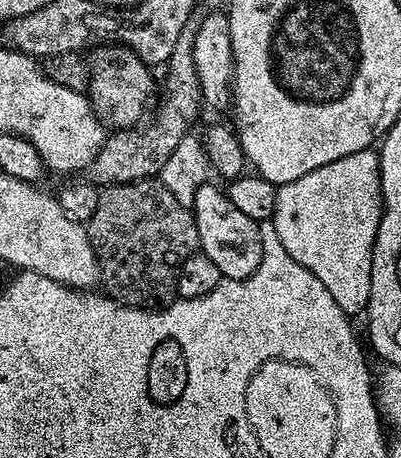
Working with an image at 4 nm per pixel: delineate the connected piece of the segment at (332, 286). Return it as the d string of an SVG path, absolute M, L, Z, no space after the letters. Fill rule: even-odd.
M373 147L360 150L356 154L348 154L336 162L328 162L328 166L320 166L320 170L312 170L312 174L304 174L304 178L296 178L296 182L288 182L278 188L276 210L272 217L272 231L280 238L284 250L288 250L288 254L292 254L292 258L296 258L296 262L300 262L300 266L304 266L304 270L312 270L312 274L316 274L316 278L320 278L320 282L324 282L324 290L328 290L328 294L332 294L332 298L336 298L336 306L340 306L340 310L351 318L357 317L357 312L365 313L370 306L372 254L374 253L374 243L376 242L378 227L382 221L383 207L382 165L379 153Z

